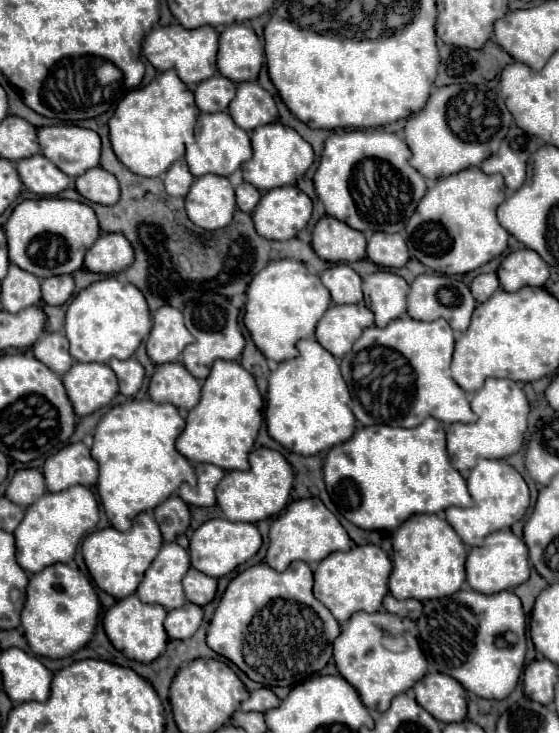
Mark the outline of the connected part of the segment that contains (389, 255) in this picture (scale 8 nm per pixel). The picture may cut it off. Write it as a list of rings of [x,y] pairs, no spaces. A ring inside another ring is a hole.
[[[378,232],[378,234],[372,234],[372,238],[366,244],[366,258],[376,266],[400,268],[408,262],[410,254],[400,234]]]

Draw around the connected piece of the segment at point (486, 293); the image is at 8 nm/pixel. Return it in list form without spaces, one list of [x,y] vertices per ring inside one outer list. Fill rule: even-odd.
[[[480,274],[470,284],[470,290],[472,290],[474,300],[478,304],[484,302],[484,300],[488,300],[498,288],[500,288],[500,282],[498,282],[498,276],[496,274]]]

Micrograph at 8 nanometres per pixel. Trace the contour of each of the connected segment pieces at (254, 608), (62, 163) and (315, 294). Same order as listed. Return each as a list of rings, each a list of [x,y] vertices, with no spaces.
[[[292,562],[284,572],[272,570],[268,564],[254,564],[240,572],[226,588],[212,622],[208,626],[206,644],[220,656],[234,662],[250,680],[274,686],[298,686],[320,672],[332,658],[332,642],[340,634],[340,626],[330,610],[312,594],[312,570],[306,562]]]
[[[80,126],[38,128],[42,154],[64,174],[80,176],[100,164],[100,136]]]
[[[276,260],[262,268],[248,284],[246,298],[244,326],[248,328],[256,348],[268,360],[276,362],[298,356],[296,342],[314,336],[318,320],[330,306],[330,292],[322,286],[320,278],[296,260]]]

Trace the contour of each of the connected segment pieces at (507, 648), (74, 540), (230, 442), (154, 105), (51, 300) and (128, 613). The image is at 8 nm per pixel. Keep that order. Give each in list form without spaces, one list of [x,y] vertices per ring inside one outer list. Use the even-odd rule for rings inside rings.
[[[460,590],[446,598],[428,600],[418,618],[418,630],[420,646],[430,670],[450,674],[468,692],[502,700],[518,684],[526,656],[526,616],[520,598],[514,592],[504,590],[486,596],[474,590]],[[508,630],[518,636],[516,644],[500,640]]]
[[[72,486],[54,494],[46,492],[38,502],[28,506],[24,520],[18,524],[18,530],[14,530],[16,560],[20,568],[34,574],[46,566],[52,566],[54,562],[72,562],[80,540],[96,528],[98,512],[94,494],[84,486]]]
[[[216,360],[202,384],[200,402],[188,412],[186,428],[178,436],[176,450],[190,462],[208,462],[222,470],[248,470],[248,452],[262,424],[262,404],[252,374],[240,362]]]
[[[174,70],[158,74],[148,86],[126,94],[108,122],[116,158],[138,176],[164,174],[174,160],[184,158],[184,136],[194,136],[196,114],[194,94],[174,74]]]
[[[70,274],[50,276],[42,280],[42,302],[50,306],[62,306],[74,292],[74,278]]]
[[[136,594],[118,600],[102,618],[102,626],[106,636],[110,638],[112,646],[120,650],[124,656],[138,660],[138,662],[152,662],[156,660],[168,644],[168,636],[164,630],[166,610],[158,604],[144,604]]]

